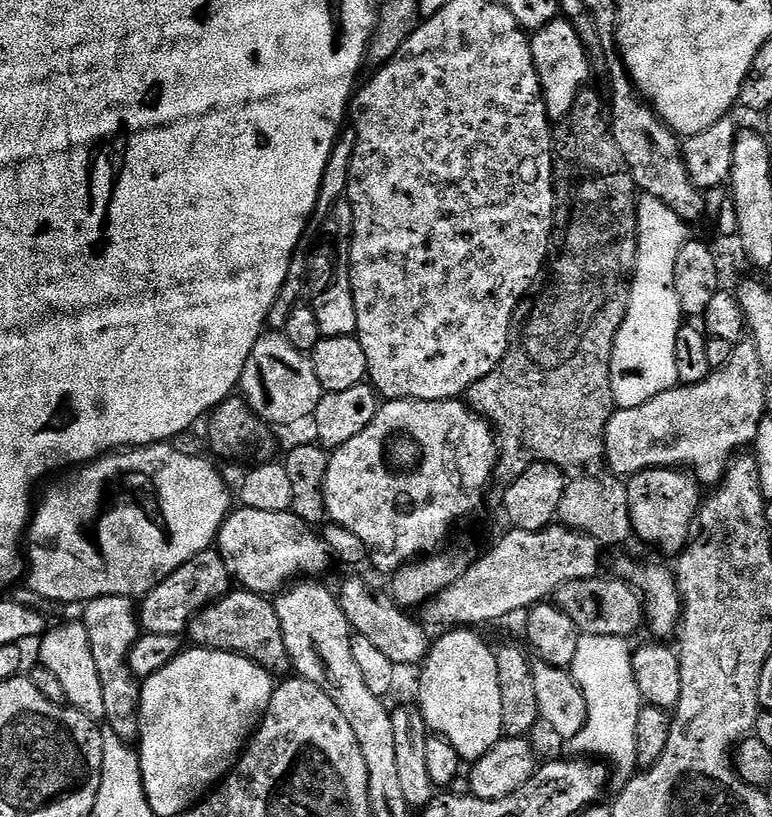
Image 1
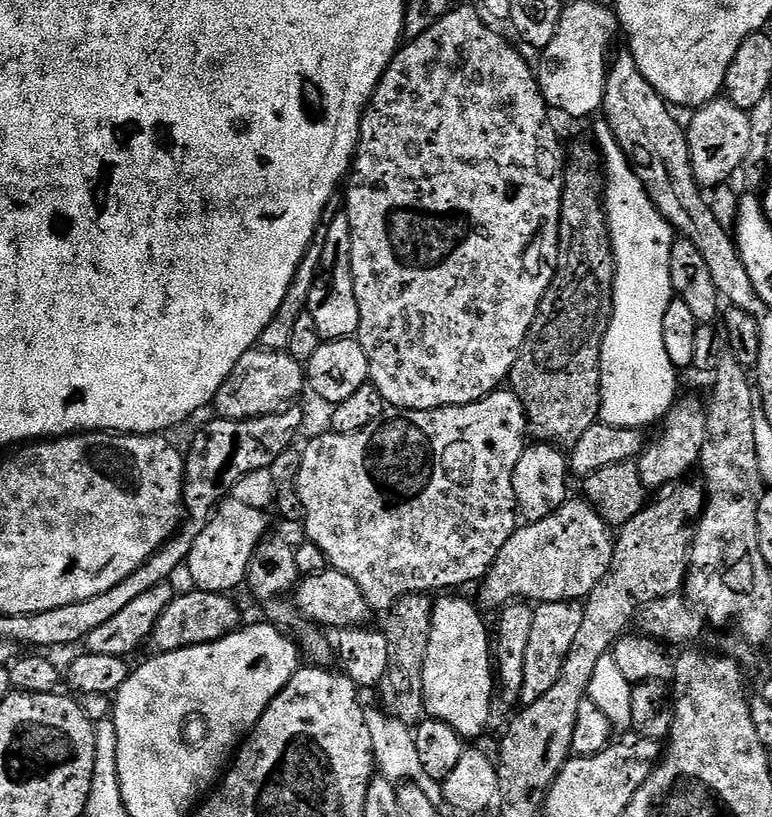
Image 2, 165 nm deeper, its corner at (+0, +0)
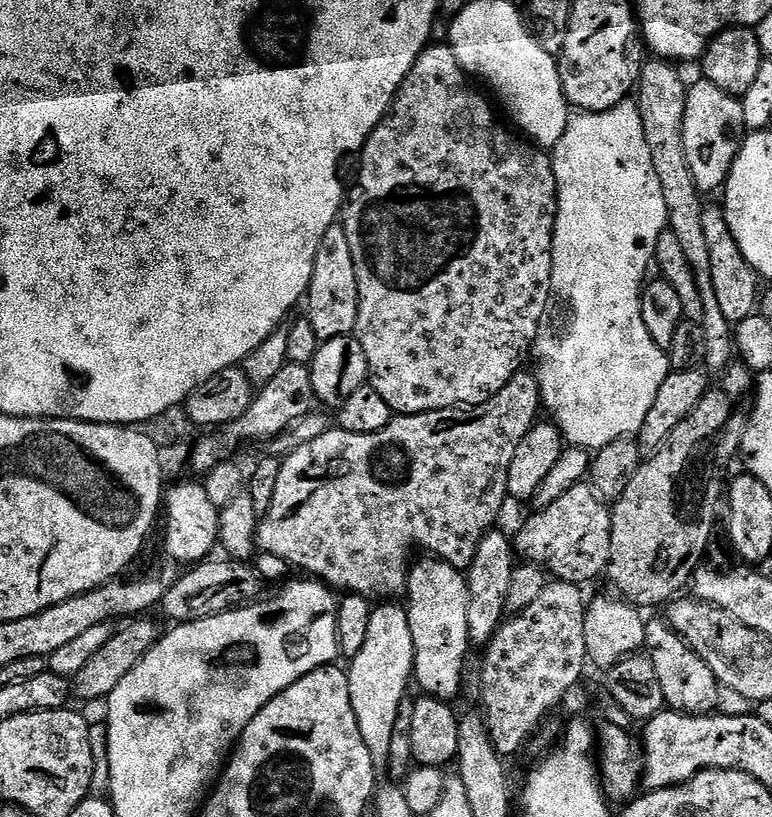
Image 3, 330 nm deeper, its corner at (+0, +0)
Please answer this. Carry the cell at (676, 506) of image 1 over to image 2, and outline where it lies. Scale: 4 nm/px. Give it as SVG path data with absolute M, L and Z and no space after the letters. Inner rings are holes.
M681 395L672 403L672 409L665 414L659 425L660 433L653 440L647 441L644 451L635 461L645 489L659 490L667 484L683 481L687 477L684 475L699 465L702 442L706 442L707 421L708 410L703 399Z

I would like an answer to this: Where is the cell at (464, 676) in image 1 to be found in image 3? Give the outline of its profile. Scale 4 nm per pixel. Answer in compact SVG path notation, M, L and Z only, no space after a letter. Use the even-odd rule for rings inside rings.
M439 558L424 559L428 560L417 559L411 565L406 589L410 634L414 638L414 650L416 651L414 680L417 685L420 683L424 687L423 691L427 695L434 696L438 700L452 702L455 701L455 696L464 688L464 663L468 660L468 648L470 649L468 578L457 565L450 564L446 560Z

